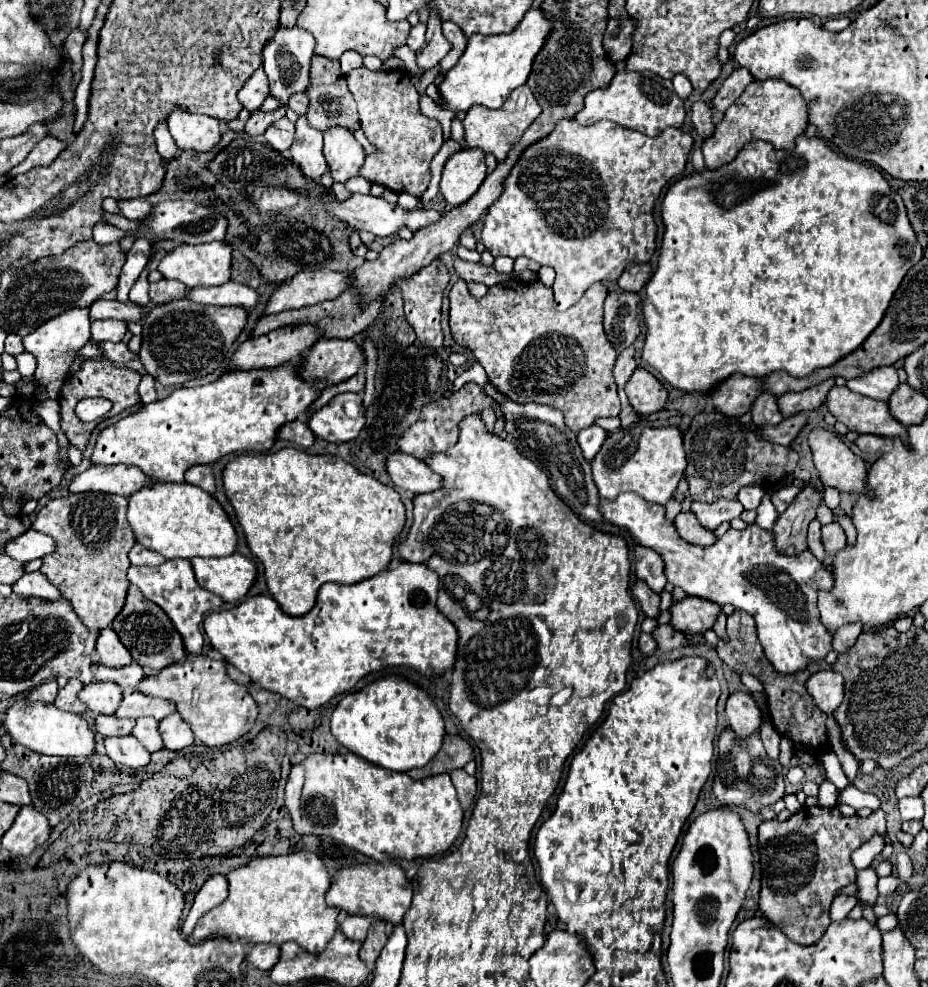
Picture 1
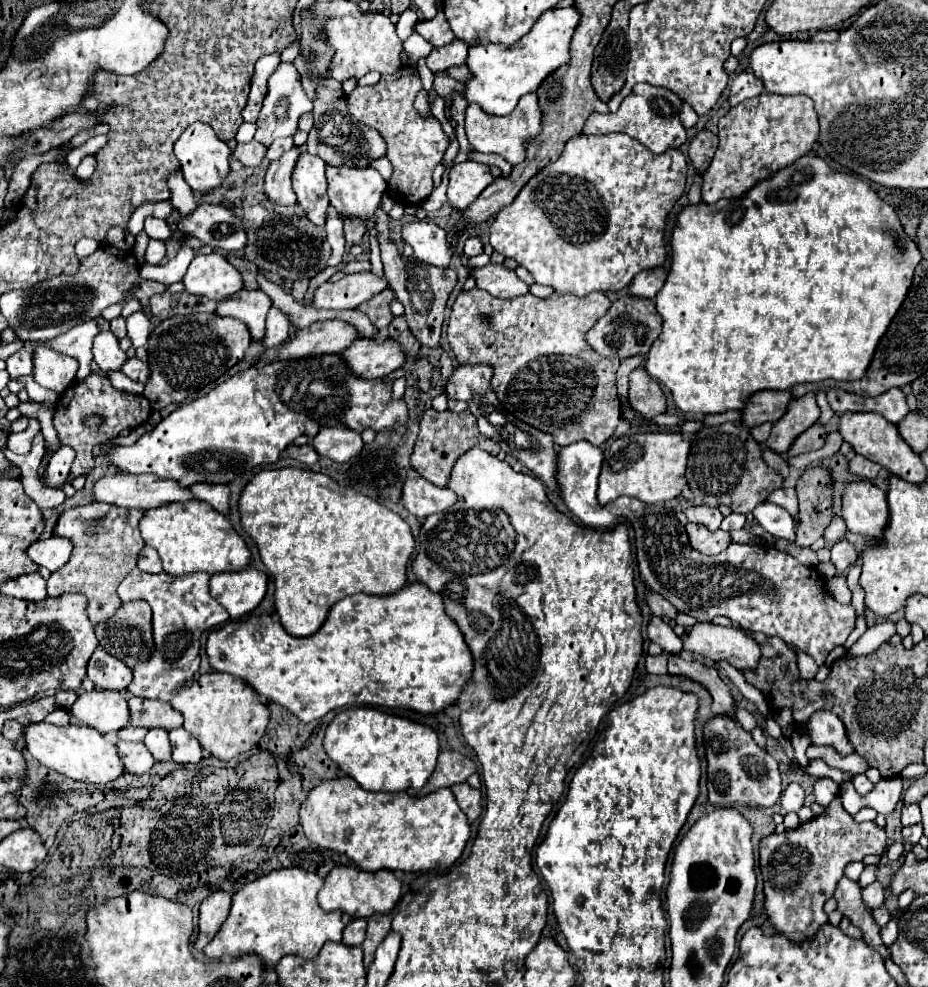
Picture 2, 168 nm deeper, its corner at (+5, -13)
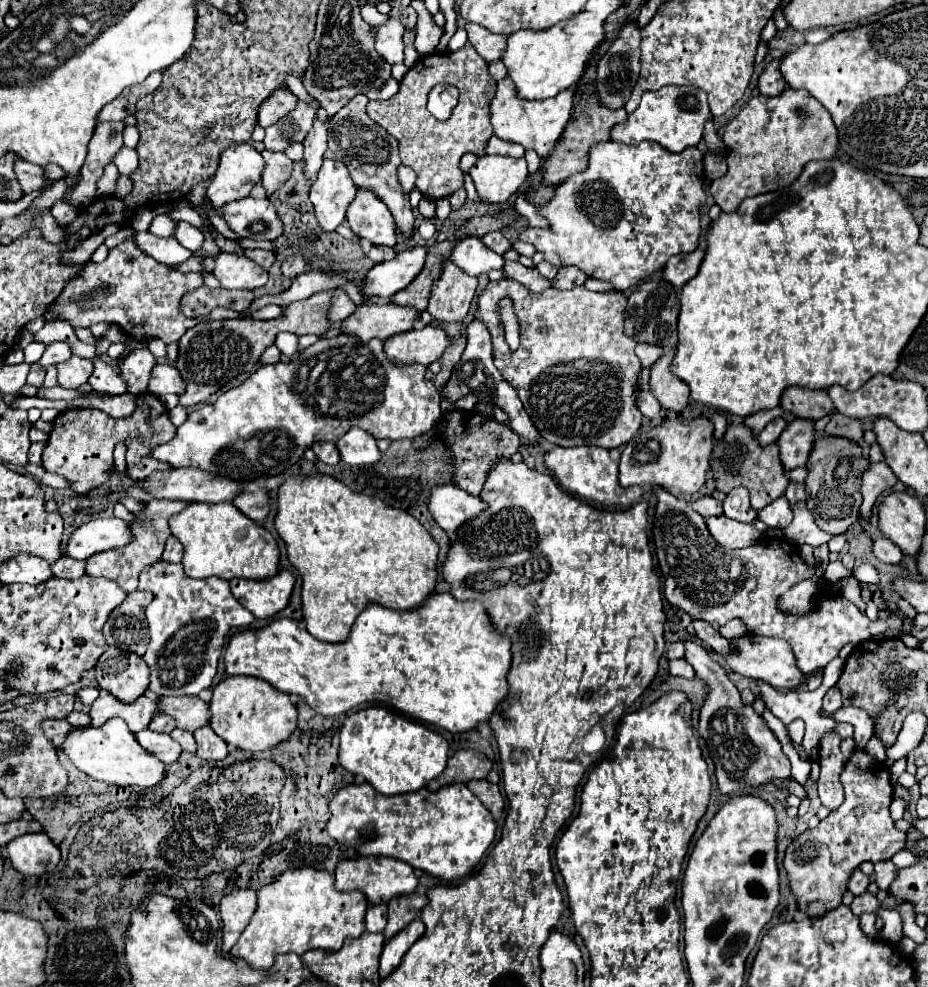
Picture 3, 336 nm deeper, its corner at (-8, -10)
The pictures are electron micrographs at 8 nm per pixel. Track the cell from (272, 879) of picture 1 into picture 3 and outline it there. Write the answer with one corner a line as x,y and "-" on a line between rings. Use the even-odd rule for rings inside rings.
315,868
287,870
277,876
271,884
257,890
257,910
233,946
231,954
243,958
255,970
269,970
277,954
305,954
307,950
321,948
337,952
347,936
359,938
365,932
365,912
369,902
361,892
337,892
333,886
333,874

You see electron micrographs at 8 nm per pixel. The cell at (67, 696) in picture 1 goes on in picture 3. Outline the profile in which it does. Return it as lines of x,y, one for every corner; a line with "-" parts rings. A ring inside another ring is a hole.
73,712
73,714
69,714
69,718
67,718
67,722
71,722
75,728
87,728
87,726
91,726
91,718
89,718
89,714
87,712

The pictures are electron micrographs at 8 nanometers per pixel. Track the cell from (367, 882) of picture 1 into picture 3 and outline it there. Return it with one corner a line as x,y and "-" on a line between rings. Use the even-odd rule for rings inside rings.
357,858
357,860
341,860
335,868
335,888
339,892
351,892
351,890
361,890
365,892
367,900
371,904
387,904
391,898
399,894
409,894
417,888
417,874
407,862
395,860
395,858

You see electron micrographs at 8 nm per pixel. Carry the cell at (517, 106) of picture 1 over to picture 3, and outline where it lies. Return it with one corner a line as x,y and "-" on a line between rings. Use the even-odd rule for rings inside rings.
503,78
497,82
497,94
491,102
491,124
493,124
495,136
509,140
509,142
517,142
525,150
535,150
541,158
545,158
553,150
565,124
571,118
573,98
575,98
575,88
567,88
563,92
559,92
555,98
535,100
535,102
523,100
517,94
517,88
511,82
511,78

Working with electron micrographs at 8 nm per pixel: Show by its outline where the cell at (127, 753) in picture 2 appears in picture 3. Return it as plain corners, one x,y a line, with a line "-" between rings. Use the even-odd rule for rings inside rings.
149,728
137,732
137,740
145,750
149,750
153,756
161,758
165,764
175,762
179,758
179,754
183,752
181,746
177,742
173,742
173,738
169,734
153,732

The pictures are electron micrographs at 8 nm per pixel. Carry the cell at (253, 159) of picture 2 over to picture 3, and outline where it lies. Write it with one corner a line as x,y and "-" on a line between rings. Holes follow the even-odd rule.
263,152
265,158
265,170
263,170
263,188
267,192
267,198
277,192
291,176
293,162
283,152

